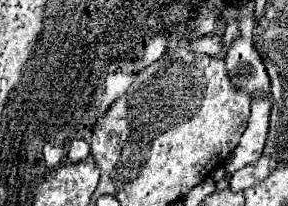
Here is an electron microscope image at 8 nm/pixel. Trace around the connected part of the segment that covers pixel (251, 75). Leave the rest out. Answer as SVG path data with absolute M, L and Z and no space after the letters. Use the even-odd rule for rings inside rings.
M236 38L226 54L226 70L236 88L244 88L248 94L264 92L270 94L268 72L248 38Z

